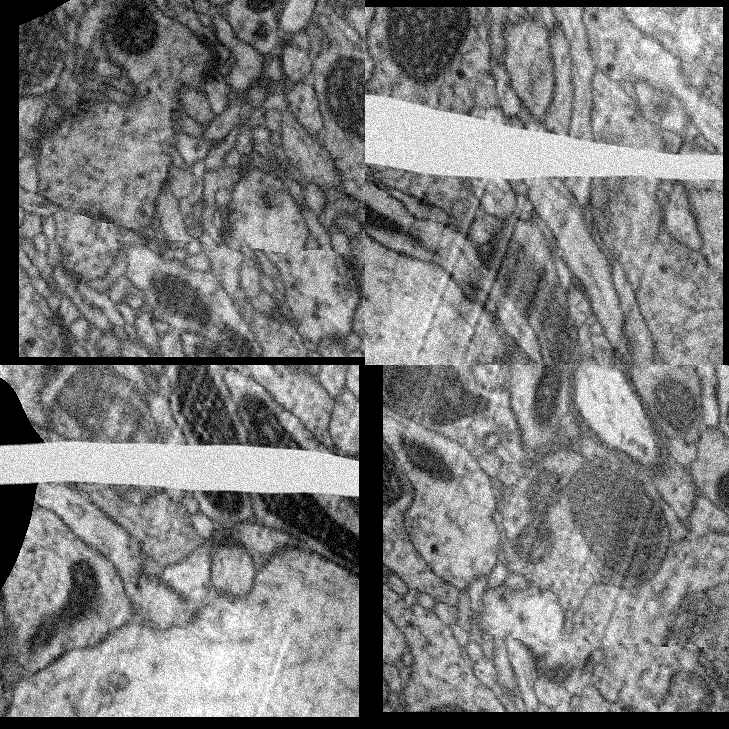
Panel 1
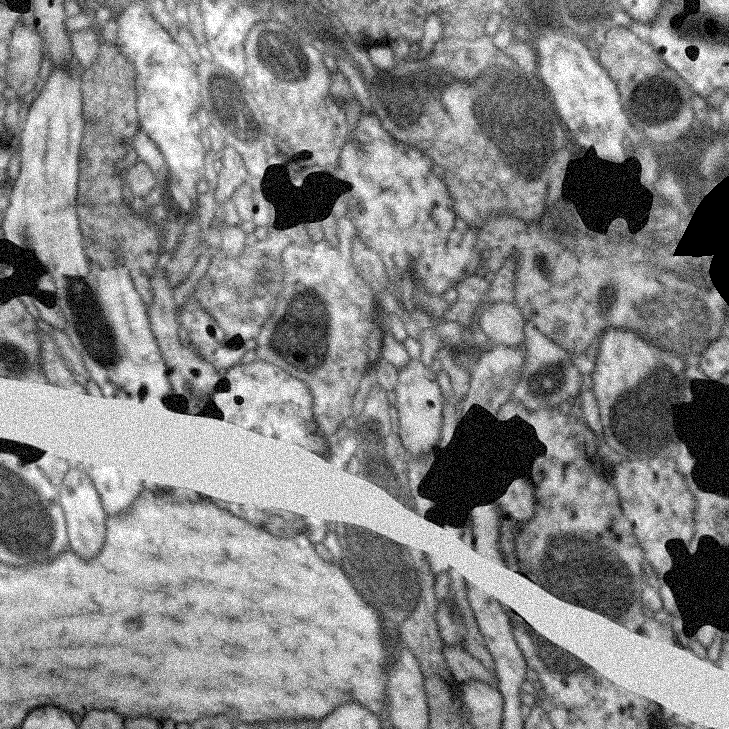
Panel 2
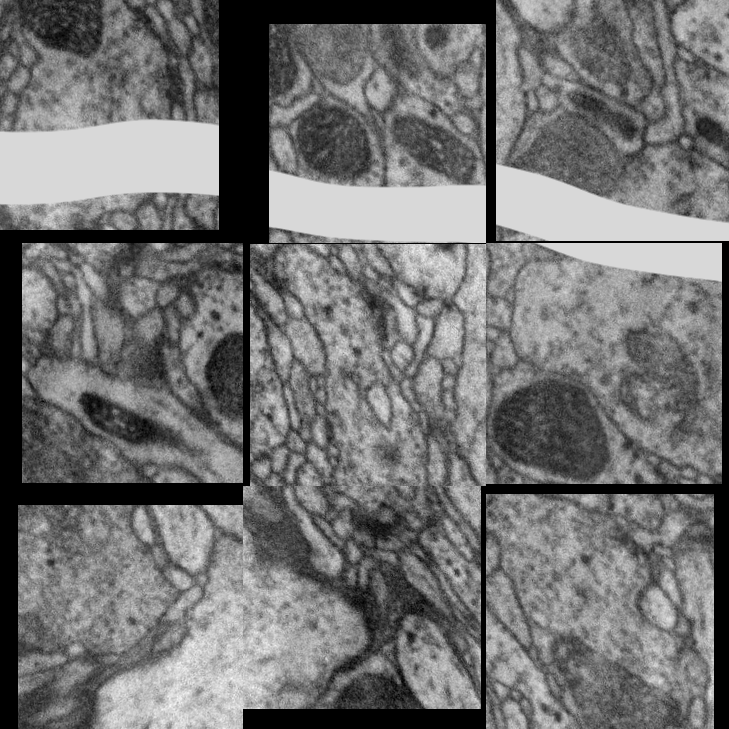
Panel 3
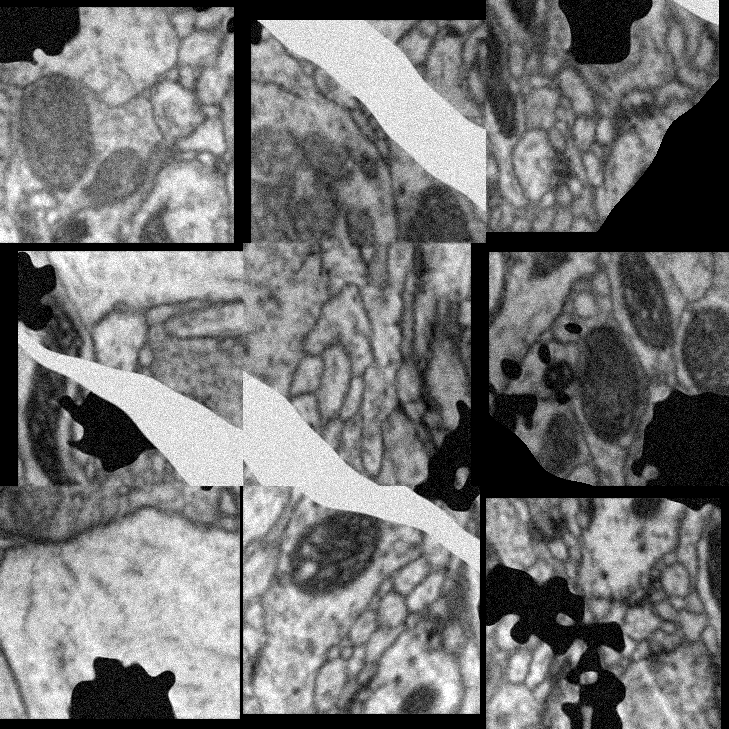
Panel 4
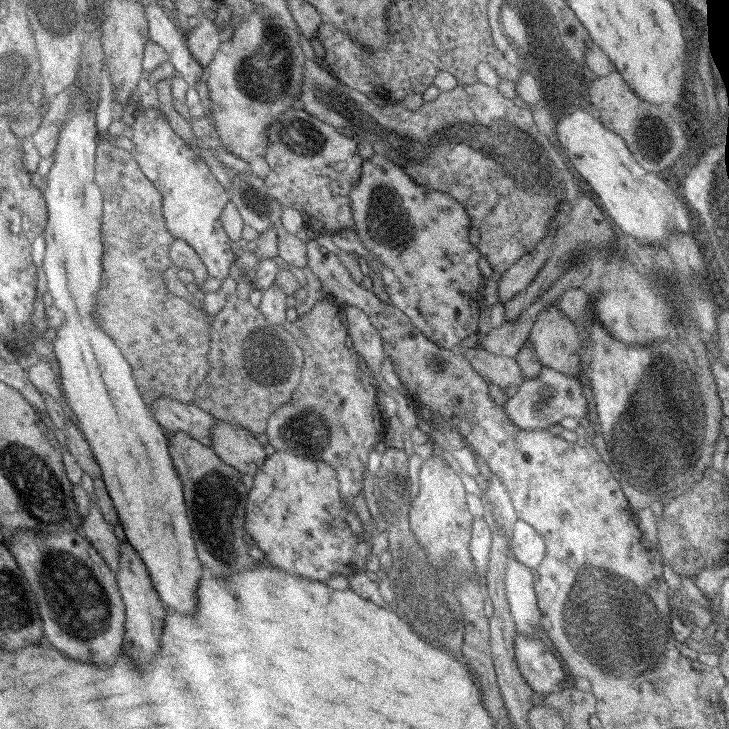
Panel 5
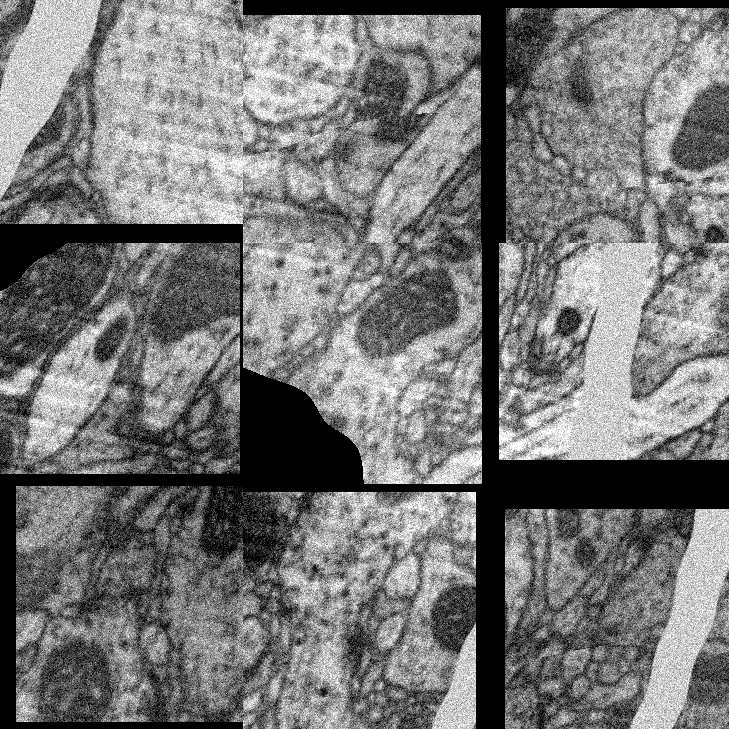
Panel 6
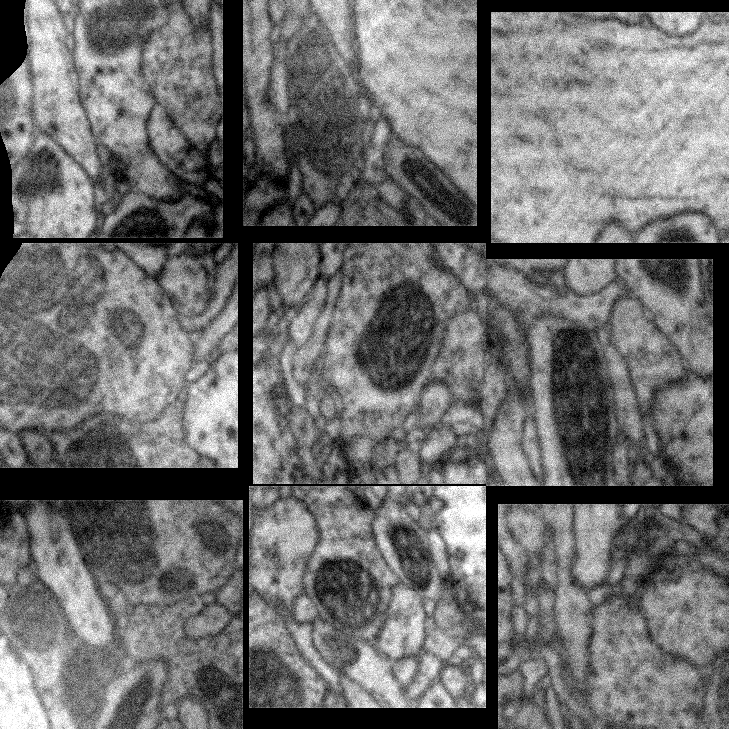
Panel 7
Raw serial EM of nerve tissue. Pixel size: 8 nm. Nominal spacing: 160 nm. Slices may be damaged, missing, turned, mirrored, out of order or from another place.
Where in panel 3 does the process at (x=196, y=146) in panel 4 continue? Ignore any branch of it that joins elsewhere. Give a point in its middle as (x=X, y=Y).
(x=446, y=343)

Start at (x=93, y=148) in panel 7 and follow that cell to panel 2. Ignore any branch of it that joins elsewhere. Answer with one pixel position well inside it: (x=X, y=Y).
(x=653, y=497)

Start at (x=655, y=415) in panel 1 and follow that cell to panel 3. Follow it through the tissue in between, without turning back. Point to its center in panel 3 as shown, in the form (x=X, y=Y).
(x=638, y=1)

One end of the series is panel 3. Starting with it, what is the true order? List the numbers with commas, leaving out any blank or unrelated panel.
3, 4, 1, 7, 2, 5, 6

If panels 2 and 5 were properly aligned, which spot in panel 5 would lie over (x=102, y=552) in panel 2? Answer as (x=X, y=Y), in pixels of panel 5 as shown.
(x=151, y=611)

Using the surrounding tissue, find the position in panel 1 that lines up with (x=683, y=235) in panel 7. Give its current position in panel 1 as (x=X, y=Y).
(x=175, y=634)

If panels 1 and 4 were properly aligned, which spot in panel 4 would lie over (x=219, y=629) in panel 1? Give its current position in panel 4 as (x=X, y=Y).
(x=185, y=260)

